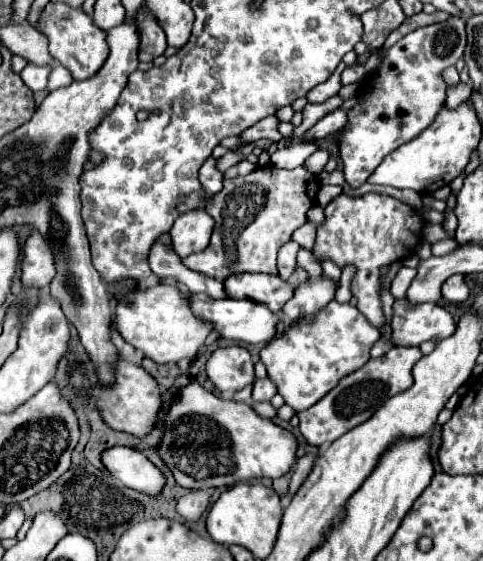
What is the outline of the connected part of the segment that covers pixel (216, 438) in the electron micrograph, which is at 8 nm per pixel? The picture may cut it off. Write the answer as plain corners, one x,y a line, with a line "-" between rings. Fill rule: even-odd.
197,381
189,383
187,387
181,387
181,393
177,395
177,399
173,401
173,405
165,415
165,433
157,447
159,457
171,469
177,485
185,489
227,487
239,481
249,481
259,477
277,479
291,469
295,461
295,451
297,451
297,441
291,431
275,425
271,419
257,415
255,409
247,403
237,403
213,395

